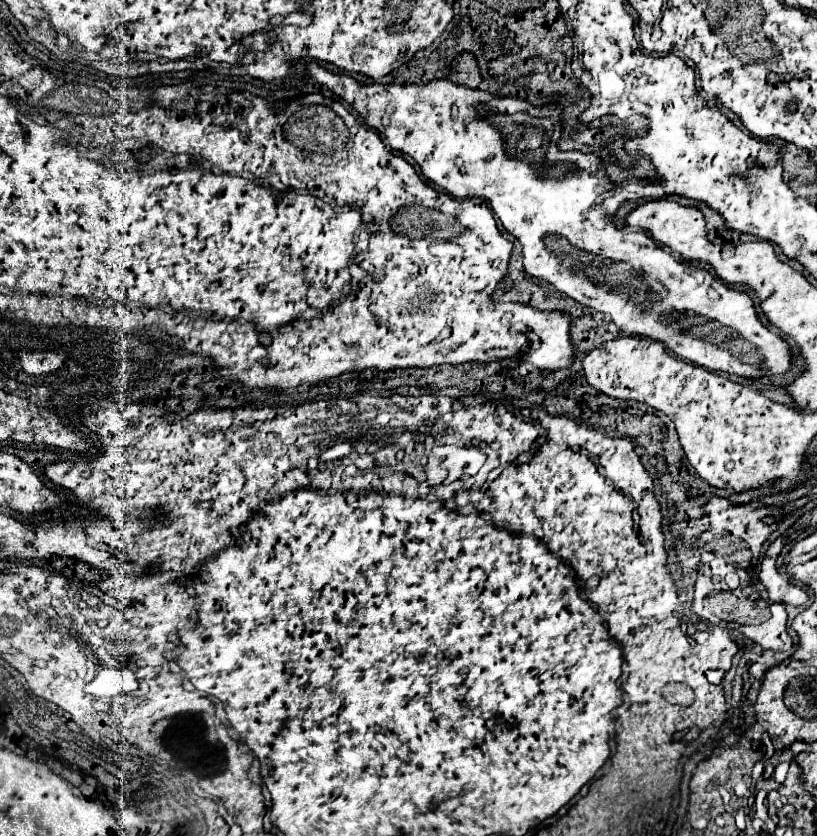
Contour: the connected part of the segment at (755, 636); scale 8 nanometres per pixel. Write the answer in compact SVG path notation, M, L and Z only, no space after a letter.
M782 603L770 605L770 619L762 621L760 625L734 625L738 631L742 631L746 637L750 637L756 645L772 651L790 651L794 641L786 631L786 607Z

